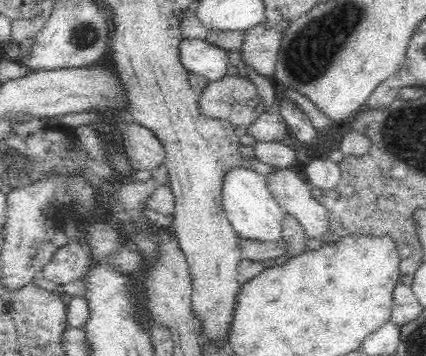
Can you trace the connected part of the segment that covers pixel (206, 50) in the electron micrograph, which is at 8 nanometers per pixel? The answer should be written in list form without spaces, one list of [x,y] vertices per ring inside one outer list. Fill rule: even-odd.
[[[186,39],[178,43],[179,61],[181,65],[195,75],[203,76],[209,83],[222,79],[227,71],[228,53],[221,48],[216,48],[214,44],[208,43],[205,39]]]

